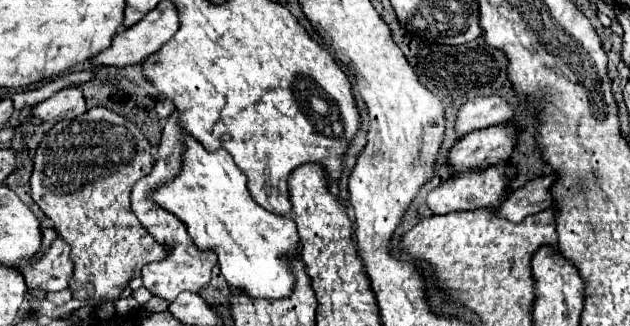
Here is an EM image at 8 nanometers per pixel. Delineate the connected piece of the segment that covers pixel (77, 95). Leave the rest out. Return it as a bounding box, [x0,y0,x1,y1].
[32,86,86,124]

